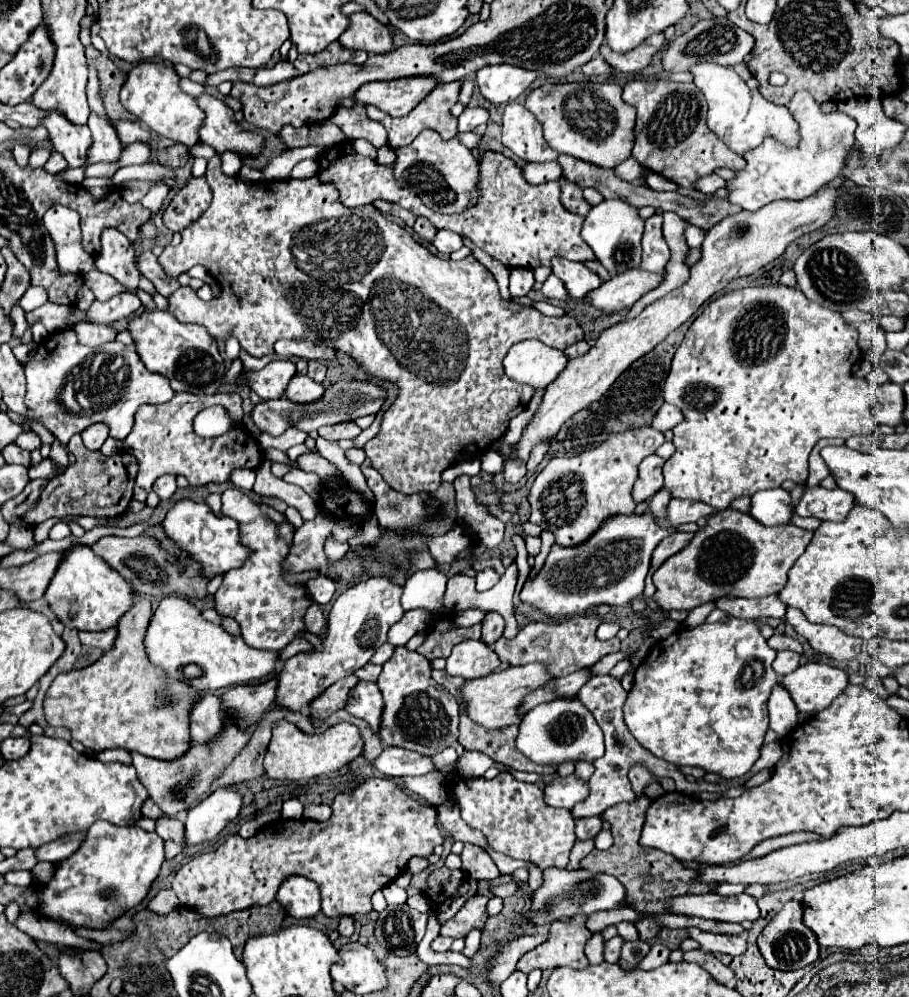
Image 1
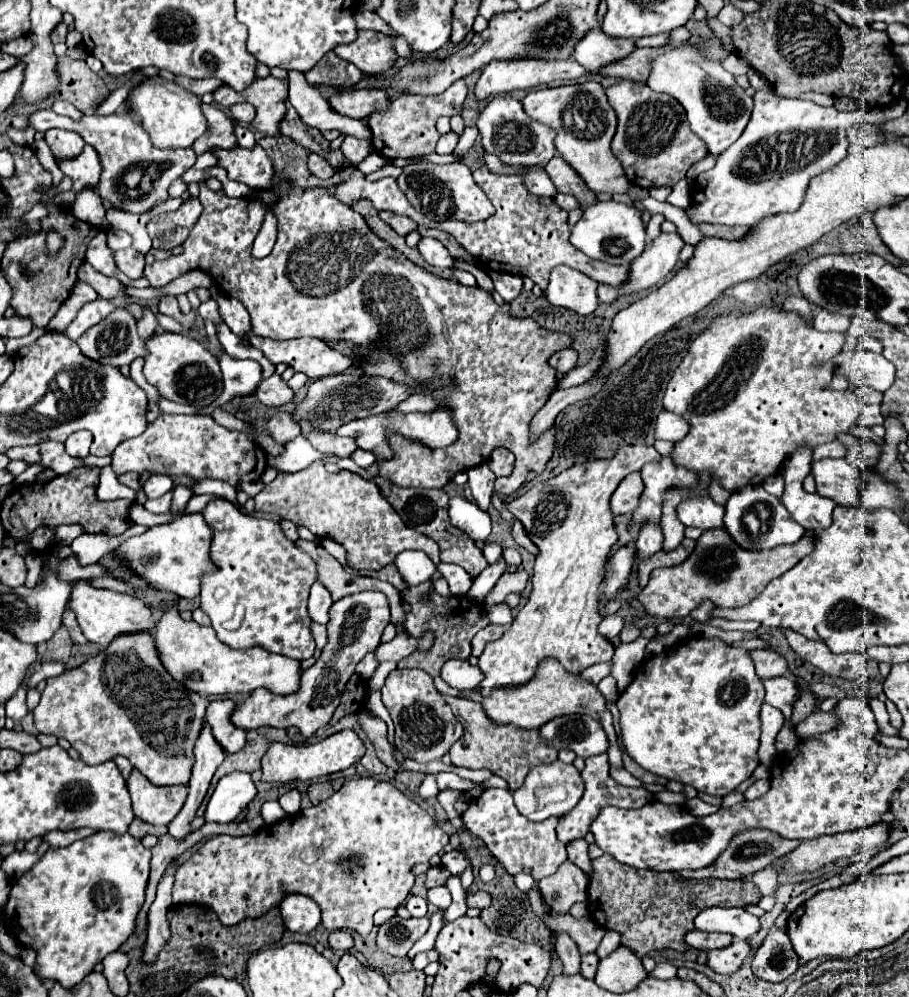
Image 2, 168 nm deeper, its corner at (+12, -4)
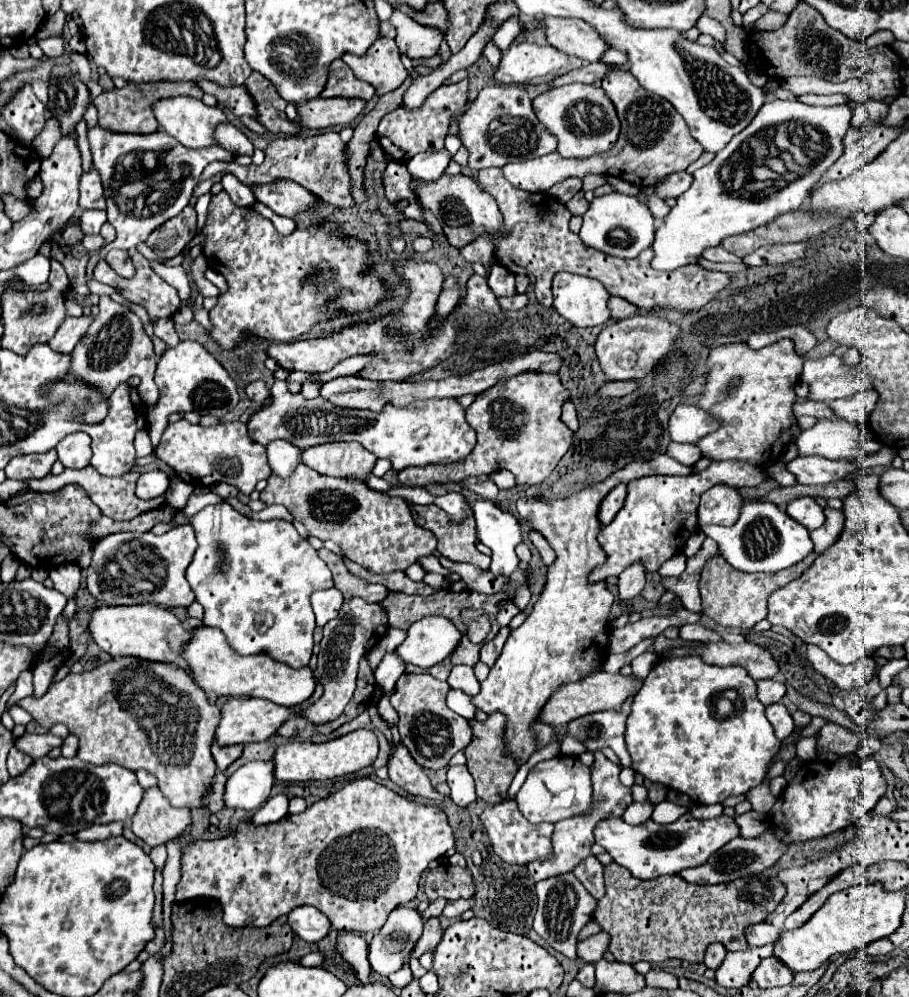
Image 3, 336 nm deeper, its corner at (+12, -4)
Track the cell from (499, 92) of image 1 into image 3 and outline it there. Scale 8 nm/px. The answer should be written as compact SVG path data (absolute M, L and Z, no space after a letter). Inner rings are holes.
M522 41L522 43L514 43L510 45L504 53L502 53L502 61L494 73L494 81L504 83L504 85L522 85L522 83L552 83L554 79L558 79L560 75L574 71L582 65L582 61L578 57L570 57L558 49L554 49L552 45L538 45L538 43L530 43L530 41Z

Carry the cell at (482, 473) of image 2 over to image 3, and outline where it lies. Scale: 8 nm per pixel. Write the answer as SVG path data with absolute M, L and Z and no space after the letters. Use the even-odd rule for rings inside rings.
M487 500L469 501L474 509L478 539L492 549L492 575L510 577L518 569L518 557L514 547L522 541L520 525L514 515L500 511L494 503Z

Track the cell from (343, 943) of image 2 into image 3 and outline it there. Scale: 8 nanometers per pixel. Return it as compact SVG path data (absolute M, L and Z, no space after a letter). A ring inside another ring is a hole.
M340 933L336 939L336 951L356 969L356 977L368 981L368 943L356 933Z

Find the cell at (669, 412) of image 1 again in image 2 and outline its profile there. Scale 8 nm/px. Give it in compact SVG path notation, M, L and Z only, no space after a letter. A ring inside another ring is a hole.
M662 411L660 419L656 421L656 439L666 439L676 443L682 441L684 435L688 435L688 421L676 413Z

